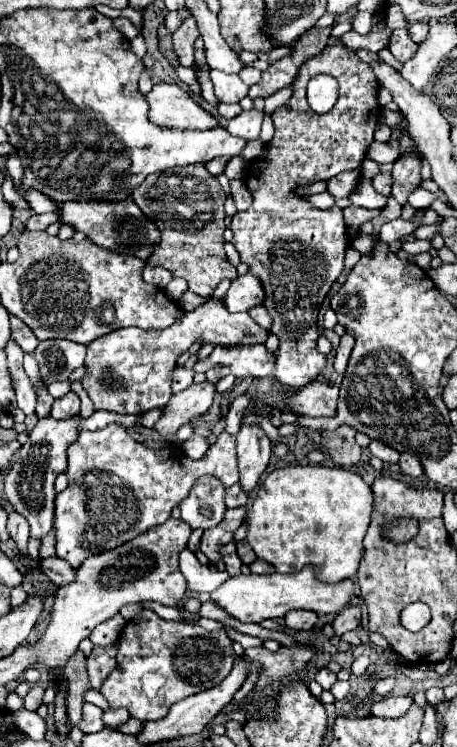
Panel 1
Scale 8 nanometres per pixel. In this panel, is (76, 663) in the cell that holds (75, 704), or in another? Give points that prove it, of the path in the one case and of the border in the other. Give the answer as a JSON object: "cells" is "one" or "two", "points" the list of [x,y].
{"cells":"one","points":[[82,684]]}

